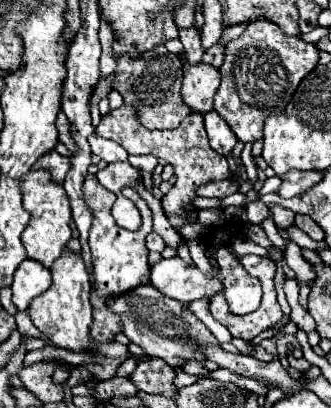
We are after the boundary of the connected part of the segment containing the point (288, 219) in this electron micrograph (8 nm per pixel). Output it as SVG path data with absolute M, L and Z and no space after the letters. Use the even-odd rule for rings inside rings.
M268 204L268 208L272 212L272 218L274 218L276 226L280 226L280 228L290 228L292 226L292 220L294 220L296 214L292 214L286 208L280 208L278 204Z

